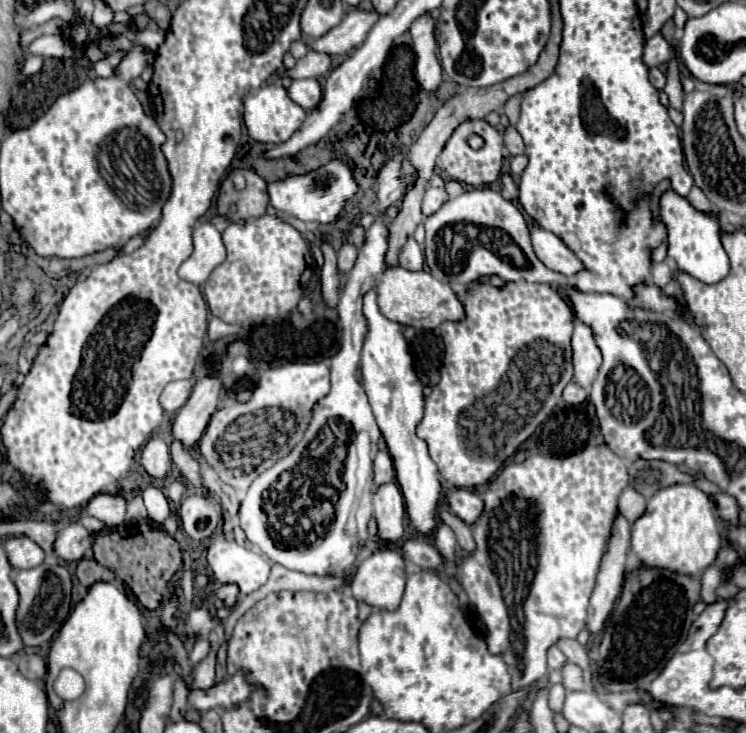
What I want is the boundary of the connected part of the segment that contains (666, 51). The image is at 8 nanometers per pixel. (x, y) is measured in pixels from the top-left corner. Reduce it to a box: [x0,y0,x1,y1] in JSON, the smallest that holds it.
[642,34,670,68]

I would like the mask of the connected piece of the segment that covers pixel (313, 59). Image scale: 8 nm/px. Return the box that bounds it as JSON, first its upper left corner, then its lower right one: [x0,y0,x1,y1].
[284,50,330,80]

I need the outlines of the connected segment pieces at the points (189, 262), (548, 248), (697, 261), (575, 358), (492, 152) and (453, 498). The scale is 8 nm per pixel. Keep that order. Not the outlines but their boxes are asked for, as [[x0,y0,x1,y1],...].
[[178,222,226,286],[530,228,584,278],[658,190,730,284],[572,322,602,388],[438,120,504,186],[448,490,484,524]]

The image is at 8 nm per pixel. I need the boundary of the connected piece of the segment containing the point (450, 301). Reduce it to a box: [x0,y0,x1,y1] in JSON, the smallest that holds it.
[376,266,466,330]

